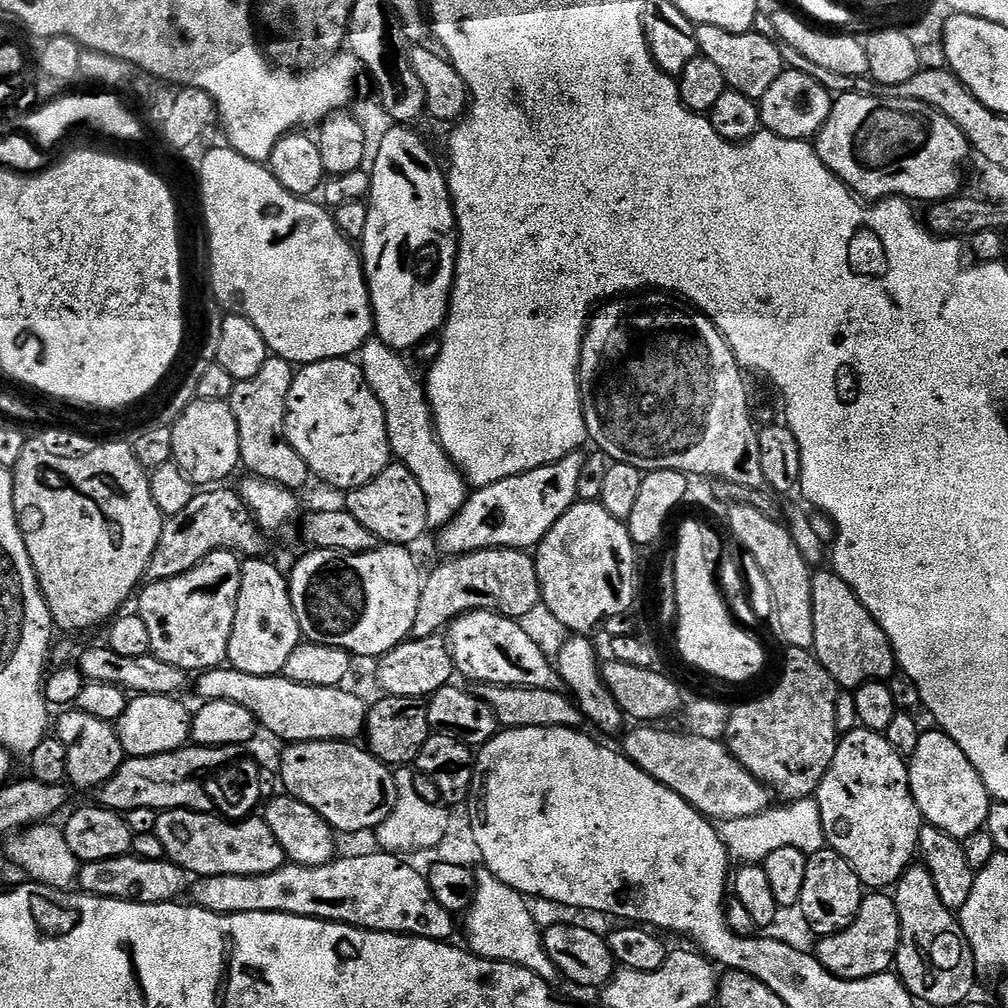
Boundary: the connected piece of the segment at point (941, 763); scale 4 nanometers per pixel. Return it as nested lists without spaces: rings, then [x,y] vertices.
[[[939,730],[921,731],[918,750],[907,761],[910,790],[921,817],[931,827],[950,834],[961,842],[988,823],[990,797],[978,770],[962,754],[962,746]]]

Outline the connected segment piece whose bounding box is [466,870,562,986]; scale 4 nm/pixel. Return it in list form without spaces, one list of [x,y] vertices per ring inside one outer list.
[[[476,872],[476,897],[466,913],[468,919],[468,944],[477,956],[483,960],[497,960],[507,964],[516,964],[520,968],[538,974],[550,985],[561,983],[560,971],[550,962],[550,954],[544,949],[544,938],[541,925],[536,925],[536,916],[532,913],[529,901],[515,892],[506,882],[502,882],[492,872]]]

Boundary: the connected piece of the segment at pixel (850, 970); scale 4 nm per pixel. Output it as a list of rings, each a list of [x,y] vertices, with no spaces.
[[[884,890],[869,891],[865,895],[854,922],[850,922],[850,926],[846,926],[846,930],[819,937],[817,944],[820,945],[814,948],[814,955],[821,966],[830,974],[834,974],[843,980],[861,980],[862,978],[870,978],[874,974],[889,971],[895,965],[896,951],[900,945],[900,919],[898,918],[898,906],[895,899]]]

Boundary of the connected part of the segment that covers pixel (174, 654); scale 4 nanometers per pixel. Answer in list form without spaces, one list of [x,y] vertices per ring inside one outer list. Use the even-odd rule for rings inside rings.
[[[235,551],[211,552],[194,570],[178,578],[143,585],[138,614],[150,630],[151,655],[189,674],[221,667],[227,661],[238,606],[241,563]]]

